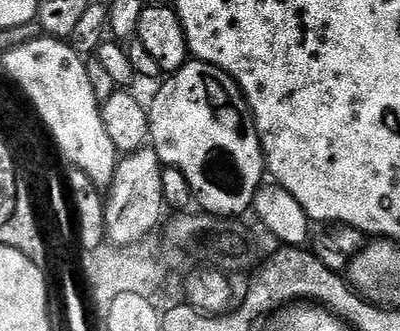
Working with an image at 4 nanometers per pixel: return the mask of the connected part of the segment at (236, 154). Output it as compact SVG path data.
M189 60L182 68L174 71L171 78L149 102L150 145L157 152L164 167L177 168L189 180L193 188L198 209L217 218L238 219L252 209L255 194L265 182L265 163L255 117L239 91L239 85L224 70L208 62Z

